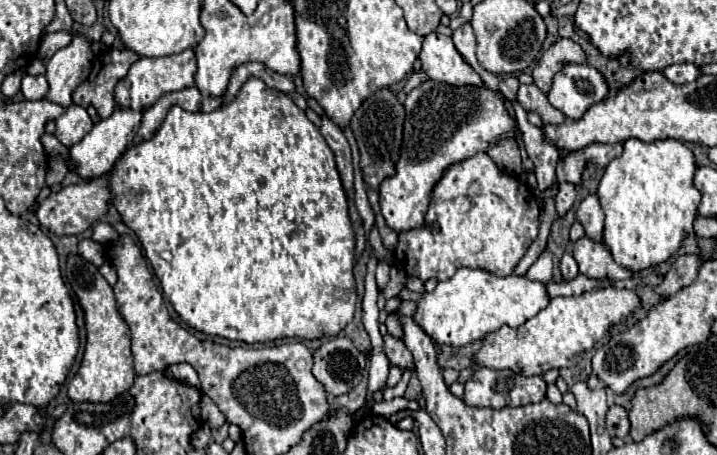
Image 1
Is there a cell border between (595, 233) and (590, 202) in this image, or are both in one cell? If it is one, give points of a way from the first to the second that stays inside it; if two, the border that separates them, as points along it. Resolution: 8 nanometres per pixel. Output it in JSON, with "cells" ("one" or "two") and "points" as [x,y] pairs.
{"cells":"one","points":[[595,223]]}

